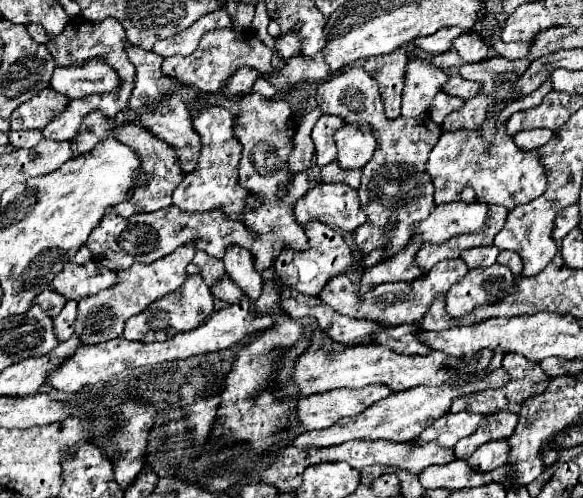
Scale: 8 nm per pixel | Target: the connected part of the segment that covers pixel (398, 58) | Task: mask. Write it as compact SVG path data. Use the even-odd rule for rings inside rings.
M399 47L389 55L379 55L365 61L365 71L373 75L381 87L381 99L389 119L397 119L401 115L401 91L407 61L409 57L405 47Z

